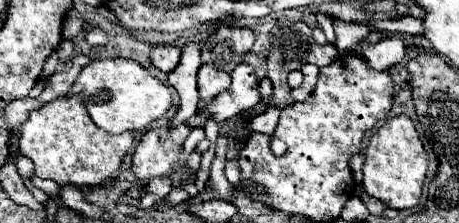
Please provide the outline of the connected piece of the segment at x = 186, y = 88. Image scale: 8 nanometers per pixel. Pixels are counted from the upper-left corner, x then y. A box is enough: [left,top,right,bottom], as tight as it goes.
[168,43,202,123]

